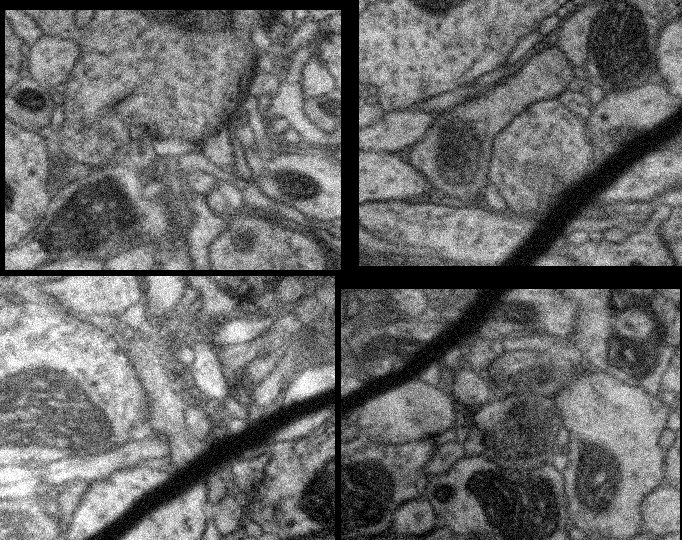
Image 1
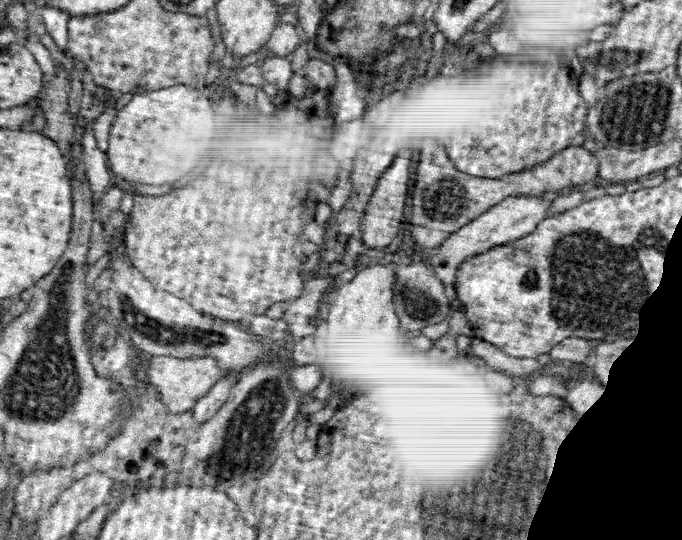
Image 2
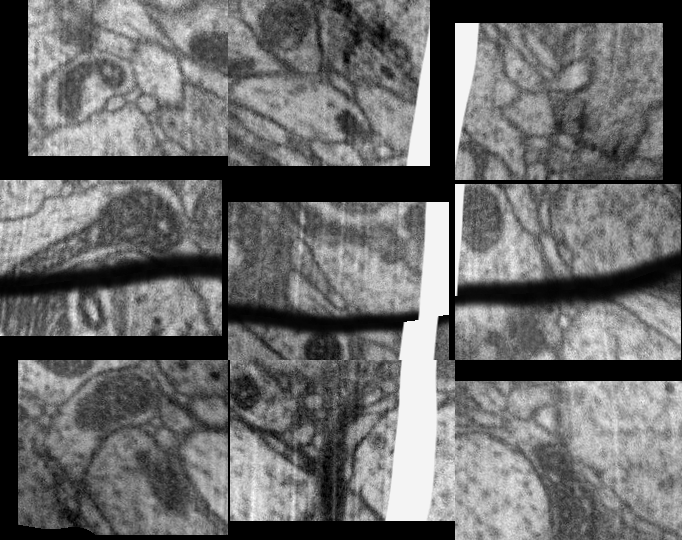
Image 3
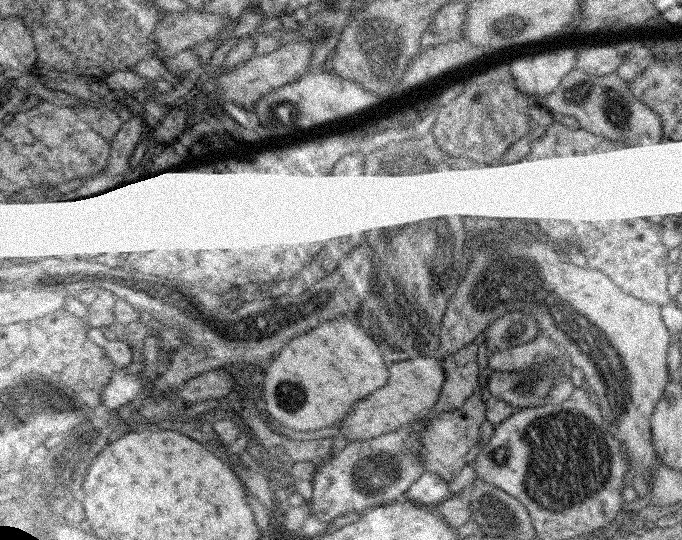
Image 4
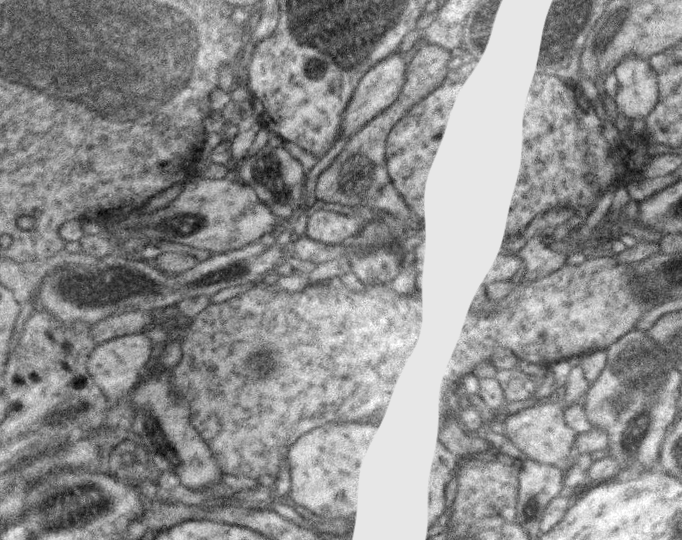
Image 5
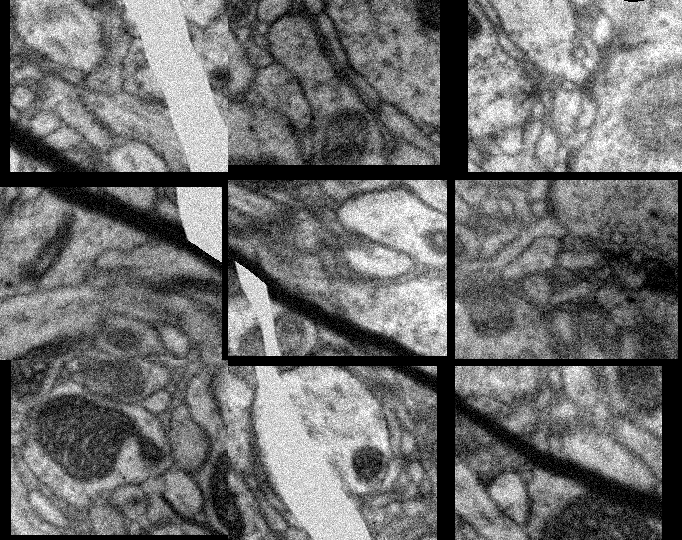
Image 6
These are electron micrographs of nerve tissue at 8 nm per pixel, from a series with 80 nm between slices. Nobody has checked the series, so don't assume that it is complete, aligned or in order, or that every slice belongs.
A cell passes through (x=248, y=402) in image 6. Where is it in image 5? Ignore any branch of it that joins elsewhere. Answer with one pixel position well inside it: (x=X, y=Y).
(x=540, y=435)

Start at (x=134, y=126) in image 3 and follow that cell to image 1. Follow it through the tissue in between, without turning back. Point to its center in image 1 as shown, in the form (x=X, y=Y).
(x=624, y=328)

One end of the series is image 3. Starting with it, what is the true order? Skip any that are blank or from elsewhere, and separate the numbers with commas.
3, 4, 6, 1, 2, 5

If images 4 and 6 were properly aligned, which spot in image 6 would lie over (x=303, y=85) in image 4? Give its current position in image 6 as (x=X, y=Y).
(x=419, y=207)

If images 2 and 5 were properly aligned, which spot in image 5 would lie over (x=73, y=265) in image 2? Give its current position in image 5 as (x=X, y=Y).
(x=185, y=508)

